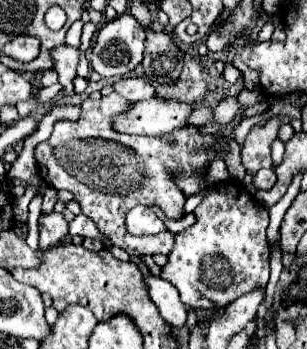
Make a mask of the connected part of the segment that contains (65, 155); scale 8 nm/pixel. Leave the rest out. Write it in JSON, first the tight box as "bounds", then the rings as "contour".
{"bounds":[34,92,216,256],"contour":[[[112,92],[108,96],[102,96],[100,100],[84,100],[80,104],[80,118],[78,120],[58,120],[54,122],[54,132],[46,142],[40,142],[34,150],[34,158],[40,170],[40,176],[46,184],[54,186],[56,190],[70,190],[76,196],[76,202],[82,208],[82,214],[86,214],[90,220],[96,222],[98,230],[112,240],[114,246],[126,250],[130,256],[152,256],[152,254],[168,254],[174,246],[174,234],[164,232],[156,236],[132,236],[126,232],[124,220],[132,206],[158,206],[166,214],[166,218],[180,220],[182,218],[182,206],[186,202],[186,196],[180,192],[180,188],[174,184],[172,176],[180,174],[186,176],[194,174],[196,170],[202,170],[206,164],[210,164],[216,158],[216,152],[212,148],[214,136],[202,136],[196,126],[178,128],[178,132],[170,132],[170,136],[160,138],[148,138],[148,136],[130,136],[130,134],[118,134],[112,130],[112,118],[124,110],[130,108],[130,102],[122,98],[118,92]]]}

